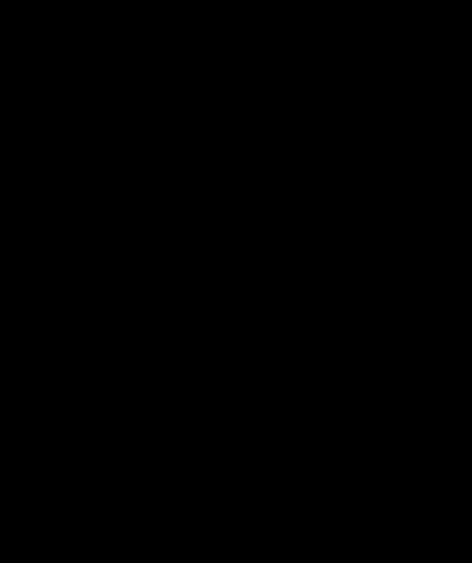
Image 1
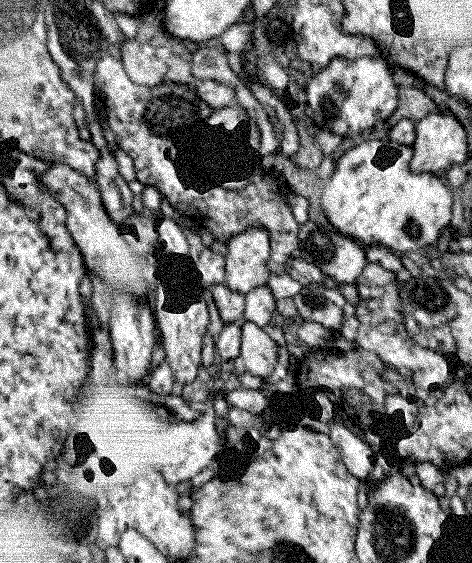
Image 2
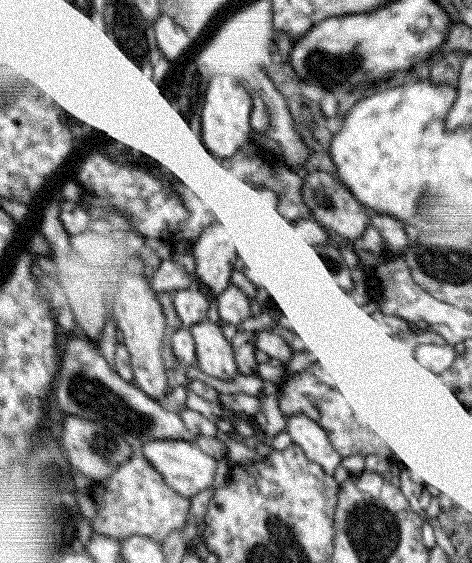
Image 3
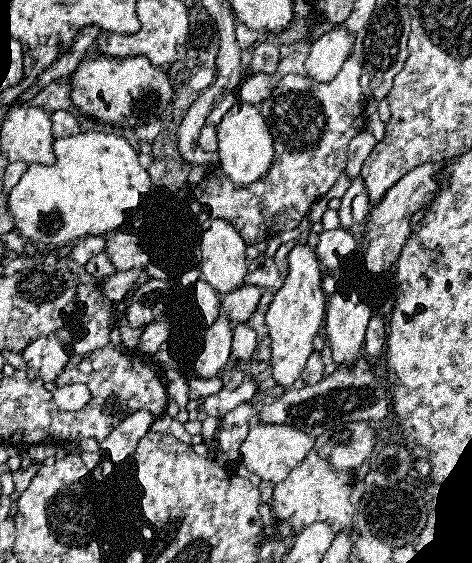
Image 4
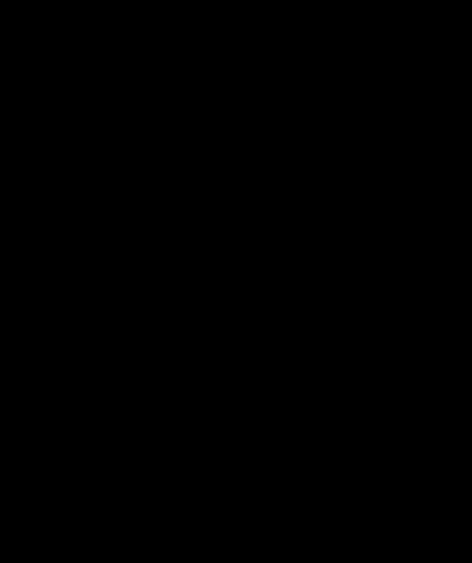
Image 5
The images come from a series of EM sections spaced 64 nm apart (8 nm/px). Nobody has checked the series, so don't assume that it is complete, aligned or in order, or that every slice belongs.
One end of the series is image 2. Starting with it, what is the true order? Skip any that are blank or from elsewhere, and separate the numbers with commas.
2, 4, 3

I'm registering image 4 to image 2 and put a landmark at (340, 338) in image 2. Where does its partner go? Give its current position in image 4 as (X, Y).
(123, 338)

